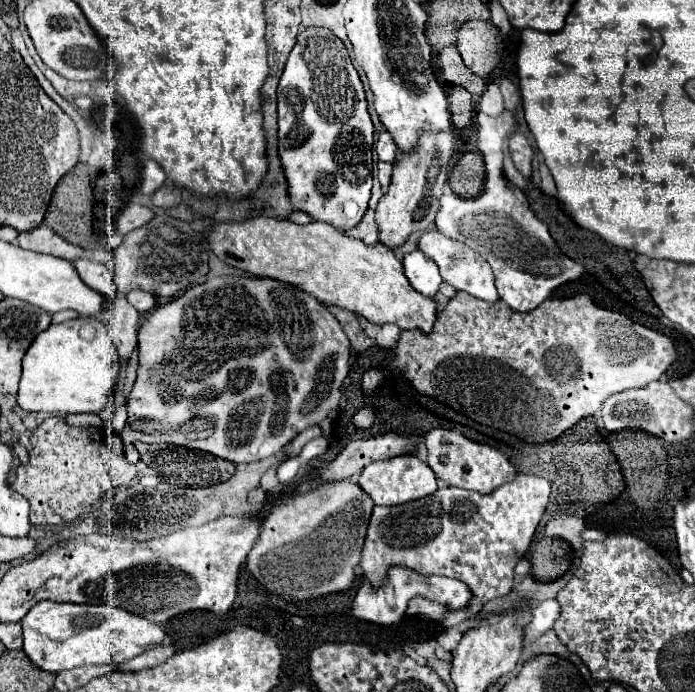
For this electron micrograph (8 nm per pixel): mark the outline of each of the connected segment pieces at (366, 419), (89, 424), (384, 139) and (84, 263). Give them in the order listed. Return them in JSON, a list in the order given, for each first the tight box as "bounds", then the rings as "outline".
[{"bounds":[353,407,375,429],"outline":[[[363,407],[363,409],[359,409],[359,411],[353,415],[353,421],[355,421],[355,425],[357,425],[359,429],[371,427],[373,419],[375,419],[375,415],[373,415],[373,409],[371,409],[371,407]]]},{"bounds":[67,415,103,429],"outline":[[[69,415],[67,421],[73,427],[85,427],[85,429],[93,429],[93,427],[99,429],[103,425],[101,417],[97,417],[97,415]]]},{"bounds":[375,131,399,161],"outline":[[[387,131],[379,133],[375,149],[377,149],[377,155],[379,155],[381,161],[395,161],[395,155],[399,151],[399,147],[393,143],[393,139],[391,139],[391,135]]]},{"bounds":[73,259,115,309],"outline":[[[75,259],[73,267],[77,269],[79,277],[95,291],[103,293],[107,297],[107,309],[113,309],[115,301],[115,283],[113,283],[113,272],[109,271],[103,263],[91,261],[91,259]]]}]

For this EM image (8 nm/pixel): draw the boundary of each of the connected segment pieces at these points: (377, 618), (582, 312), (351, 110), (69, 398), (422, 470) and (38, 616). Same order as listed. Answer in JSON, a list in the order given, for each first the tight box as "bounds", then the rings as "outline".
[{"bounds":[351,567,473,625],"outline":[[[389,567],[387,577],[379,587],[373,587],[367,579],[361,581],[351,609],[357,619],[371,621],[377,625],[399,625],[401,621],[409,619],[409,613],[407,613],[409,601],[415,597],[423,597],[423,599],[441,603],[451,611],[459,611],[459,609],[469,609],[473,593],[459,579],[441,577],[441,575],[421,575],[419,571],[413,571],[409,567]]]},{"bounds":[389,291,677,443],"outline":[[[457,291],[455,297],[445,305],[445,309],[437,313],[433,331],[429,335],[421,333],[419,329],[401,333],[401,339],[399,339],[397,349],[395,349],[395,357],[389,361],[389,371],[395,373],[395,375],[403,373],[403,377],[409,379],[419,393],[431,395],[431,397],[439,399],[441,403],[447,403],[449,407],[453,407],[453,409],[457,409],[461,413],[471,413],[473,421],[477,421],[481,425],[489,425],[489,427],[507,431],[507,433],[515,435],[515,437],[521,437],[521,439],[525,439],[529,443],[547,443],[547,441],[555,441],[559,435],[569,431],[581,419],[593,417],[603,407],[603,401],[607,397],[611,397],[611,395],[615,395],[619,391],[625,391],[625,389],[645,387],[651,381],[657,381],[667,371],[667,367],[673,363],[675,355],[677,353],[675,353],[673,341],[669,337],[665,337],[663,333],[653,331],[653,329],[649,329],[645,325],[639,325],[639,323],[631,321],[629,317],[625,317],[619,311],[597,307],[587,293],[579,293],[579,295],[569,297],[569,299],[547,299],[545,303],[535,307],[533,311],[521,313],[521,311],[509,311],[509,305],[503,299],[497,299],[491,305],[491,303],[481,301],[481,299],[477,299],[477,297],[473,297],[473,295],[465,293],[465,291]]]},{"bounds":[279,27,373,227],"outline":[[[309,27],[297,35],[297,43],[289,53],[279,87],[279,155],[289,179],[289,195],[293,207],[309,213],[315,221],[329,221],[335,227],[355,227],[371,197],[371,145],[373,123],[367,113],[363,83],[353,67],[343,41],[329,29]]]},{"bounds":[17,319,119,413],"outline":[[[71,319],[49,325],[35,337],[23,357],[17,405],[29,413],[99,413],[109,407],[117,373],[119,355],[109,337],[109,329],[99,319]]]},{"bounds":[357,453,437,505],"outline":[[[413,453],[397,455],[397,457],[391,457],[391,459],[383,459],[383,461],[367,465],[363,469],[363,473],[361,473],[357,483],[371,497],[371,501],[375,505],[401,505],[401,503],[409,503],[409,501],[427,497],[429,493],[433,493],[437,489],[435,473],[431,471],[431,467],[425,461],[421,461]]]},{"bounds":[19,601,165,673],"outline":[[[39,601],[19,623],[25,637],[23,651],[37,667],[51,673],[85,665],[123,663],[141,655],[145,649],[159,645],[165,637],[165,631],[159,625],[111,605]]]}]

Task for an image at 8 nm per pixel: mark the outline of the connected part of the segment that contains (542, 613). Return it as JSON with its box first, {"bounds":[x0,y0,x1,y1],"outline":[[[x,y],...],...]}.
{"bounds":[523,599,559,649],"outline":[[[549,599],[533,609],[533,619],[529,621],[529,629],[523,631],[523,649],[529,647],[539,635],[551,629],[551,625],[559,617],[559,603],[555,599]]]}

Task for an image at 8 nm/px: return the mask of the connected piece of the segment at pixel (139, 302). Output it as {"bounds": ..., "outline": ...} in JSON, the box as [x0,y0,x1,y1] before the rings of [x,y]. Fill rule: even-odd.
{"bounds":[127,290,155,311],"outline":[[[134,290],[131,295],[127,295],[128,302],[137,309],[137,311],[147,311],[155,305],[155,297],[149,293],[143,293],[141,290]]]}

